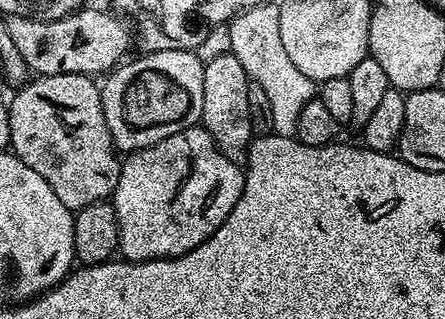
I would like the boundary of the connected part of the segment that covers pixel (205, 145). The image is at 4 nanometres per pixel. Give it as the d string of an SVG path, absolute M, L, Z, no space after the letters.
M204 126L184 128L179 134L171 134L171 138L163 138L163 142L155 142L150 148L141 148L137 152L128 153L128 155L121 160L119 182L115 186L111 197L111 203L117 215L117 225L119 226L117 246L120 255L126 260L143 262L144 260L166 260L167 258L175 258L176 256L182 256L191 250L195 250L195 246L207 242L207 238L211 238L211 234L215 234L215 230L219 230L219 226L223 226L227 214L231 214L231 210L235 210L235 202L239 202L239 198L243 194L244 185L245 173L242 165L231 162L223 155L219 150L219 146L211 138L211 134Z

